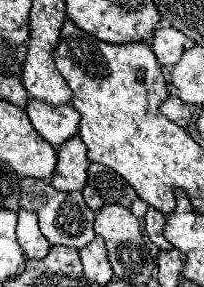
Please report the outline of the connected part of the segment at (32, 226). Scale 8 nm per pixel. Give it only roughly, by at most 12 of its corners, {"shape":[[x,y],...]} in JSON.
{"shape":[[18,212],[16,236],[28,258],[50,250],[34,212]]}

